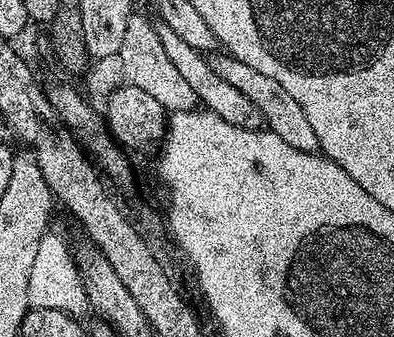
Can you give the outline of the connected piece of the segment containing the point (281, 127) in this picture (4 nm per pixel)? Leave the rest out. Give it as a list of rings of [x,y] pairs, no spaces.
[[[227,51],[213,52],[207,60],[219,78],[226,79],[235,90],[242,91],[250,99],[261,113],[263,124],[271,133],[278,135],[280,141],[286,142],[289,149],[300,149],[306,155],[315,154],[319,150],[320,144],[318,135],[314,135],[314,127],[310,127],[310,122],[306,119],[302,107],[298,107],[298,99],[294,99],[294,95],[290,95],[290,91],[286,91],[282,83],[270,79],[270,75],[262,75],[262,71],[254,71],[254,67],[242,63]]]

